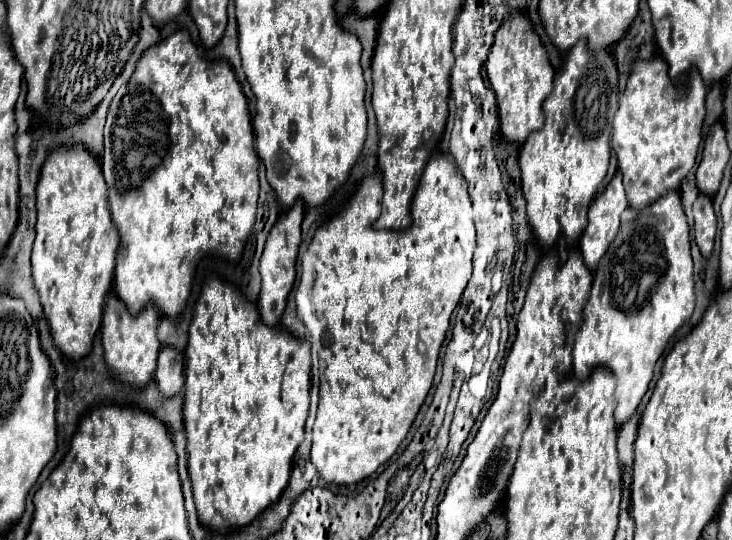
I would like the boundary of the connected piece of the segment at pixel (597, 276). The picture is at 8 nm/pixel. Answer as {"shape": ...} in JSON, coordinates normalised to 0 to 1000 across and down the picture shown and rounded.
{"shape":[[[915,352],[880,389],[855,385],[847,426],[831,467],[811,500],[806,548],[795,574],[795,600],[784,626],[784,693],[803,696],[814,674],[825,674],[842,696],[842,781],[852,785],[872,756],[885,711],[893,696],[893,678],[904,659],[913,630],[948,578],[948,515],[943,481],[943,422],[929,378],[929,359]]]}

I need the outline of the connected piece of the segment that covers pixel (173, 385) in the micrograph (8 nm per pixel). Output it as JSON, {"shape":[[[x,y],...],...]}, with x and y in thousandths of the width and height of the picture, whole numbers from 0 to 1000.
{"shape":[[[224,641],[216,656],[216,681],[210,700],[227,737],[246,730],[251,715],[251,656],[238,641]]]}

